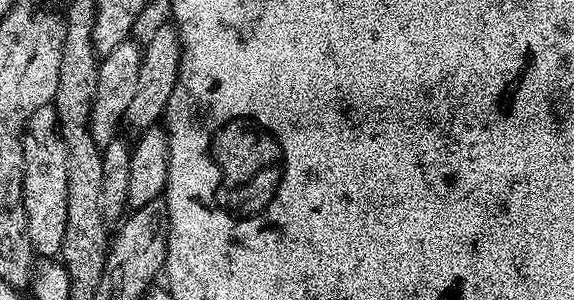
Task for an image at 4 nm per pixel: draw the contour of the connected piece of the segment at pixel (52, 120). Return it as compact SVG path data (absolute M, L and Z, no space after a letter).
M52 104L43 106L31 114L25 127L25 177L23 178L23 206L27 214L27 234L33 243L33 251L41 258L57 258L63 246L63 230L67 230L67 150L63 146L61 132L57 128L57 112Z

